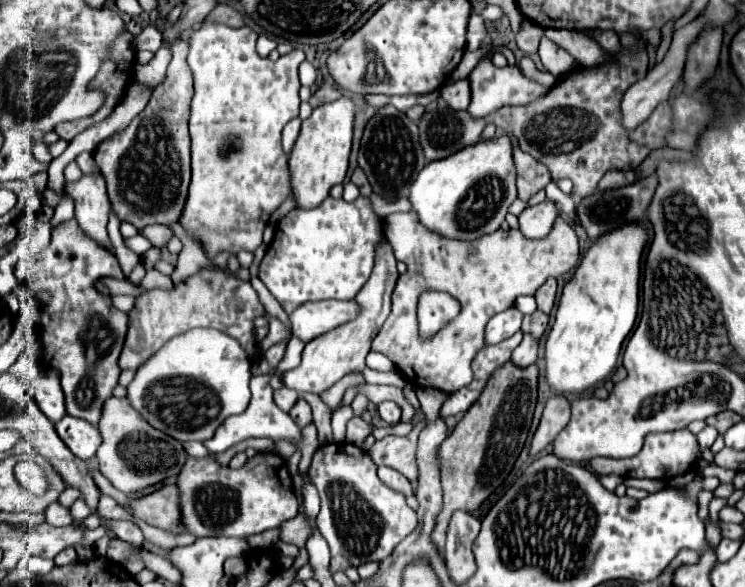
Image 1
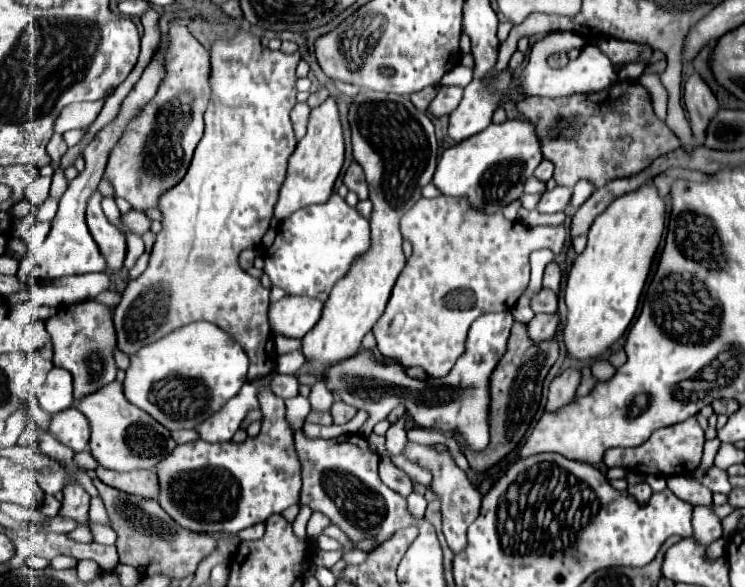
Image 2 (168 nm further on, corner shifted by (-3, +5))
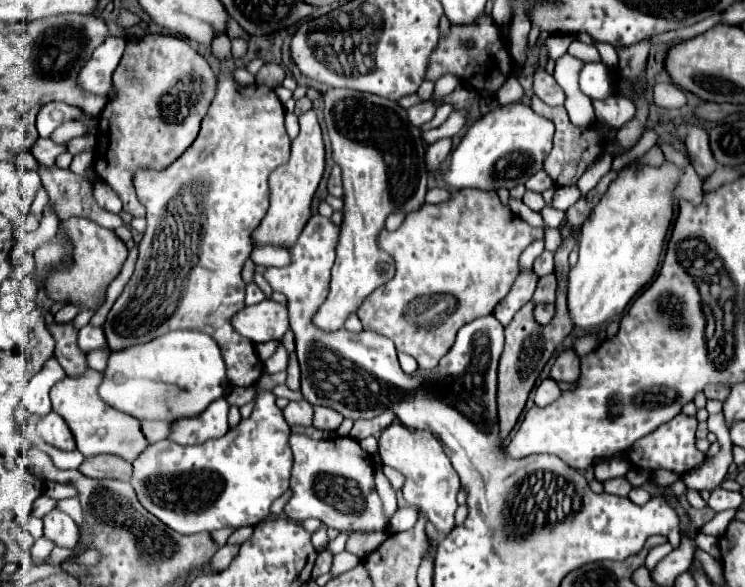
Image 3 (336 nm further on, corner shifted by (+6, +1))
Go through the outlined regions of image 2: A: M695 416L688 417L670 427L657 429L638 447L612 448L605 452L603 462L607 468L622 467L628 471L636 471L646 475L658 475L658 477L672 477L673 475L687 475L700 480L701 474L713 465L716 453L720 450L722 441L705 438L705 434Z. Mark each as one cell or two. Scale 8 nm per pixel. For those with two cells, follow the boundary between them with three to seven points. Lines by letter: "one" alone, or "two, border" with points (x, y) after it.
A: two, border (705, 439), (702, 444), (701, 460), (692, 475)

